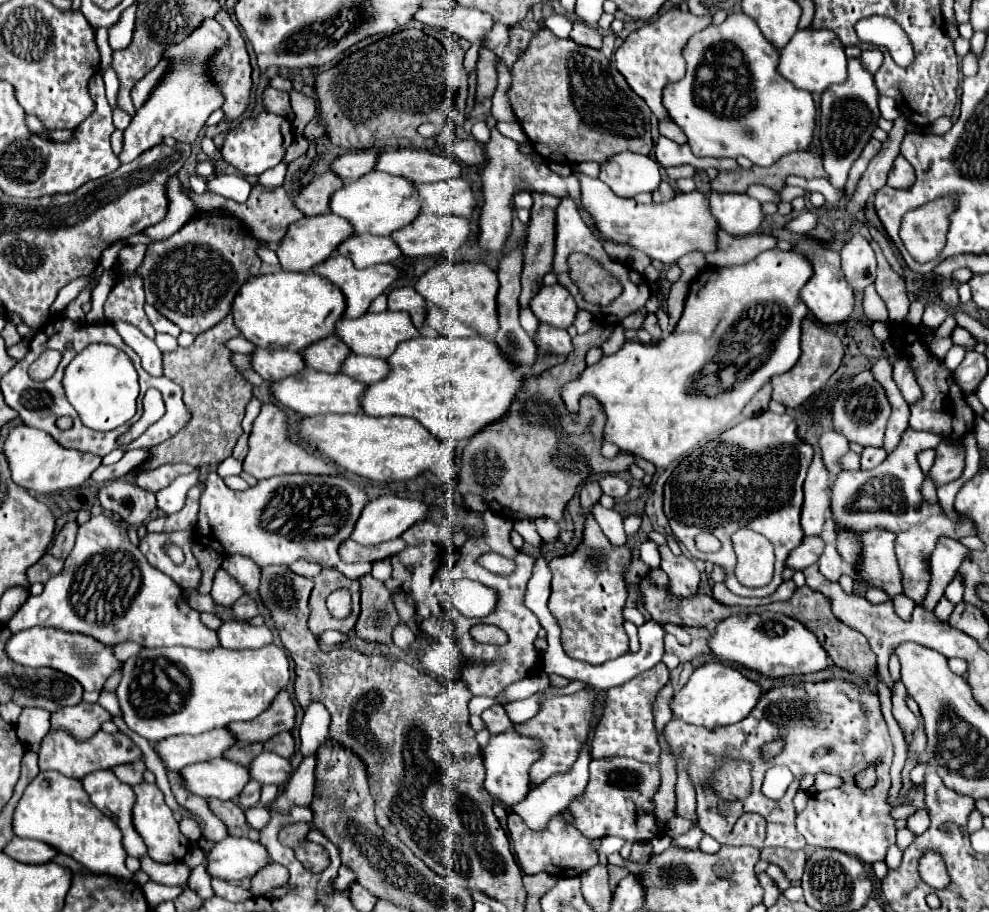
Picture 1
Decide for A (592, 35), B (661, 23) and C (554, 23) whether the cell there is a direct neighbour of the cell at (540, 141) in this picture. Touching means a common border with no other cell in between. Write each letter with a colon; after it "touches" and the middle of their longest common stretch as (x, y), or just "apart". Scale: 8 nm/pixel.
A: touches (583, 44)
B: touches (631, 87)
C: touches (555, 34)

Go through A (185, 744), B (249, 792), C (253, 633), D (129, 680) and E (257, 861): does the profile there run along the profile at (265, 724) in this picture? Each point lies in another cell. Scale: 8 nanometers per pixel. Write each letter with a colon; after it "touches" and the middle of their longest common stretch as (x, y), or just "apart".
A: touches (233, 733)
B: apart
C: apart
D: touches (260, 713)
E: apart

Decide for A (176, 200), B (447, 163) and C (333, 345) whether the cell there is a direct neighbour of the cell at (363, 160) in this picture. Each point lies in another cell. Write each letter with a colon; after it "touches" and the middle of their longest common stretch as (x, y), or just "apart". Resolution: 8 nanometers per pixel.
A: apart
B: touches (376, 161)
C: apart

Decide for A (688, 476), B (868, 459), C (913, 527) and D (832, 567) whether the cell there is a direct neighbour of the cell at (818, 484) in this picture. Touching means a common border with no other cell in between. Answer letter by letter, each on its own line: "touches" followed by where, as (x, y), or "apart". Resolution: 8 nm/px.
A: touches (802, 494)
B: apart
C: touches (829, 501)
D: touches (822, 527)

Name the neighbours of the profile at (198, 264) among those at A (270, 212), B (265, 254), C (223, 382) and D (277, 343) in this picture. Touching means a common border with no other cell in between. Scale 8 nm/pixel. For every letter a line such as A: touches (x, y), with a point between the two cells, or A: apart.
A: touches (246, 230)
B: touches (257, 254)
C: touches (213, 325)
D: touches (239, 289)

